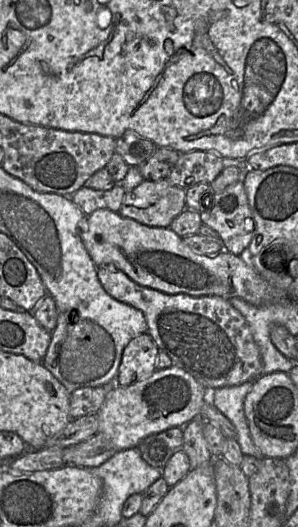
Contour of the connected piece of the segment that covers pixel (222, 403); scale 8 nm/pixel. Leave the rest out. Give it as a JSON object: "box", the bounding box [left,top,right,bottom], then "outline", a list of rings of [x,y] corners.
{"box":[209,380,262,459],"outline":[[[250,380],[236,386],[216,388],[211,391],[209,396],[210,402],[235,426],[237,431],[236,440],[240,445],[243,455],[262,459],[261,452],[252,440],[244,414],[244,399],[253,382],[253,380]]]}

